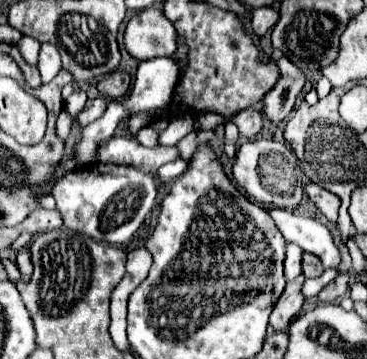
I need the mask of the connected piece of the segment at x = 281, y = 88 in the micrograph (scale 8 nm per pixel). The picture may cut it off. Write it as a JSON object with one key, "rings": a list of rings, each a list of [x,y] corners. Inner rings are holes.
{"rings":[[[285,55],[277,57],[277,67],[281,71],[281,79],[275,85],[275,89],[271,89],[271,93],[265,95],[263,101],[263,113],[271,121],[281,121],[291,113],[295,99],[307,81],[307,75],[297,65],[293,65]]]}

